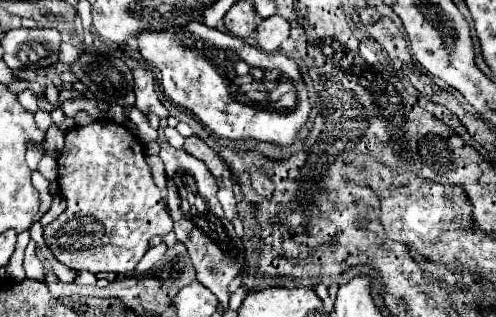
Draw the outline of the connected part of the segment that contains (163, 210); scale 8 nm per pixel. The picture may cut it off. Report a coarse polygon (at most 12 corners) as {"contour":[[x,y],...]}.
{"contour":[[125,125],[65,133],[65,211],[43,227],[73,271],[129,275],[173,231]]}

